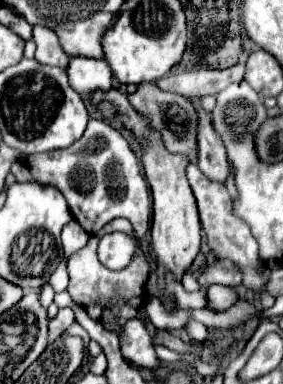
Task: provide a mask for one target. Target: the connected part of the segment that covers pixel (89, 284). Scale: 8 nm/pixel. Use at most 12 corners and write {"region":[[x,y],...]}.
{"region":[[106,224],[68,260],[68,294],[104,330],[150,322],[144,284],[150,264],[140,248],[128,270],[108,270],[98,240],[122,230]]}

